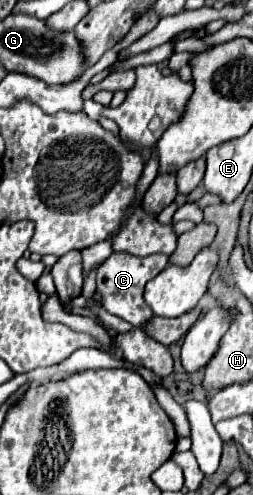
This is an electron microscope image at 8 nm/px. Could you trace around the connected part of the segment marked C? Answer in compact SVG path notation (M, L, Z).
M114 252L96 270L96 292L102 298L102 306L110 314L120 316L126 322L130 322L132 326L140 328L146 320L152 318L152 310L148 308L148 304L142 298L144 284L148 280L152 280L154 276L158 276L166 268L166 264L168 264L168 256L164 256L164 254L152 254L146 258L140 258L140 256L132 256L128 252Z

